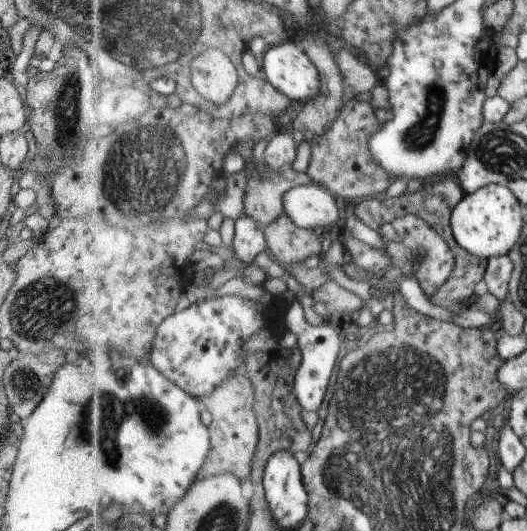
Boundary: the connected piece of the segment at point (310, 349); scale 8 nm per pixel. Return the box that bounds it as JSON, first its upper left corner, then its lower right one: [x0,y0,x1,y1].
[285,300,349,412]

